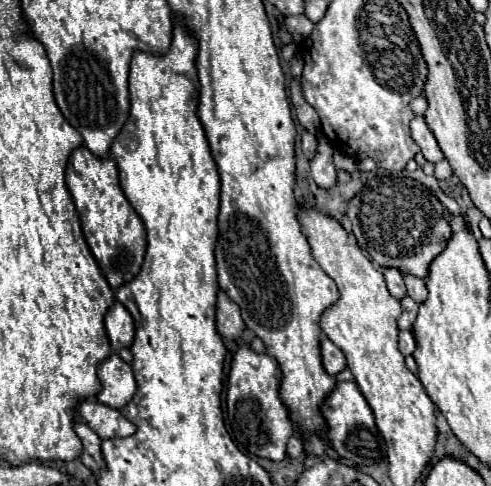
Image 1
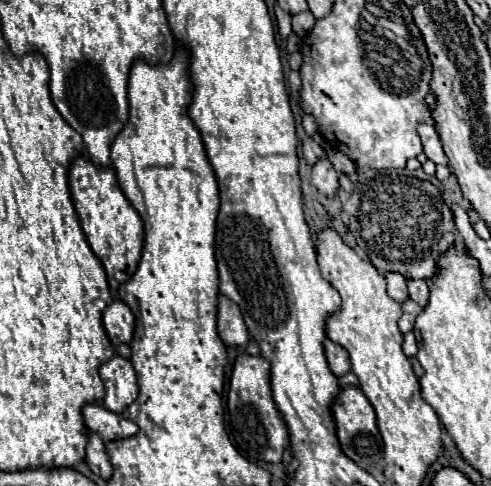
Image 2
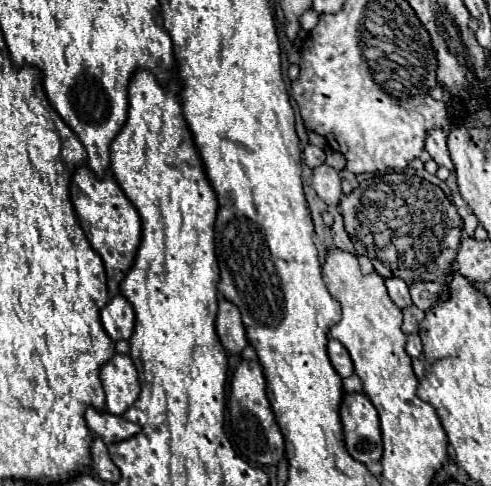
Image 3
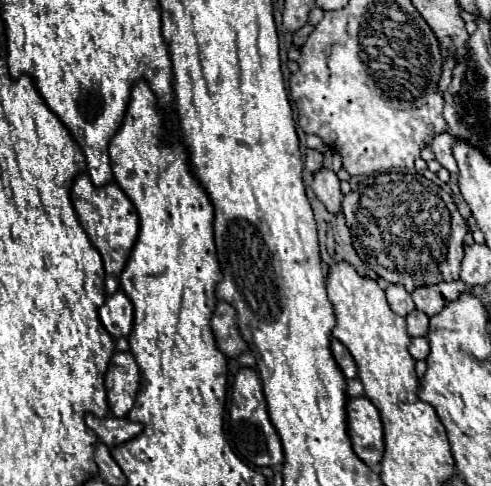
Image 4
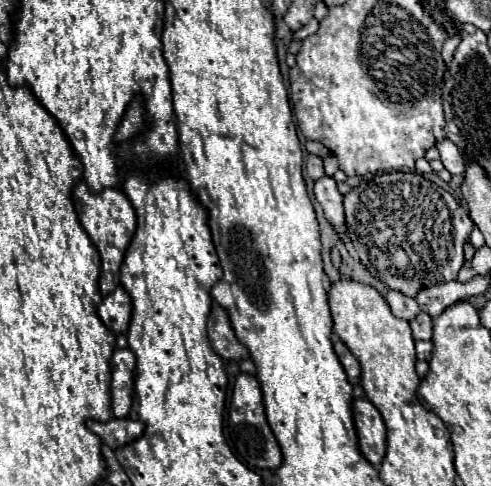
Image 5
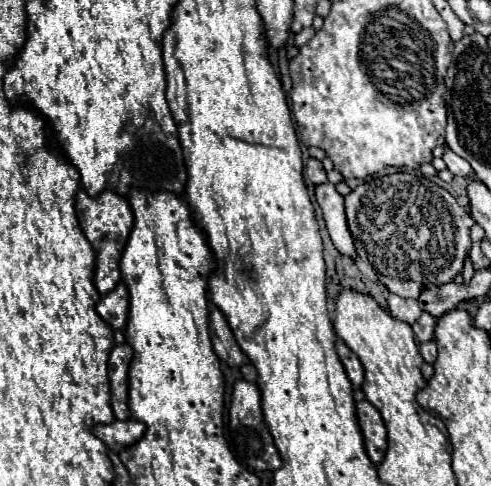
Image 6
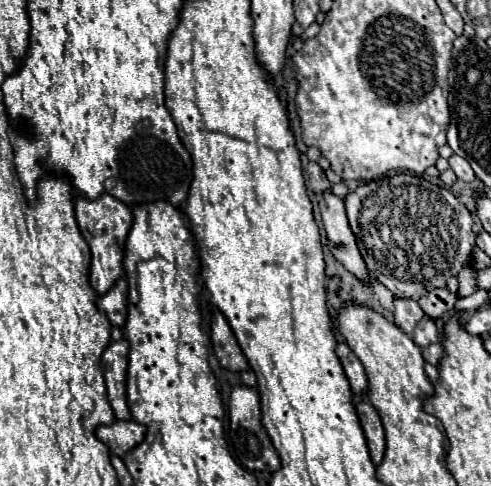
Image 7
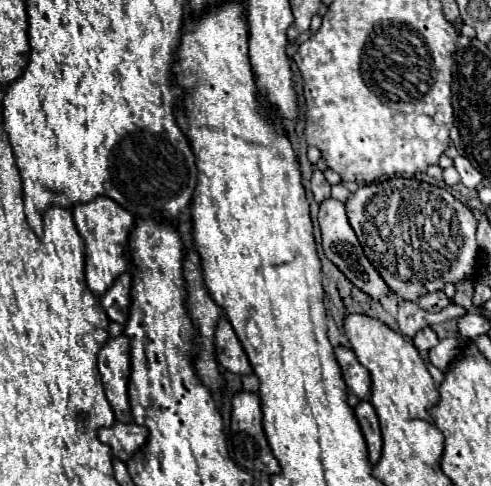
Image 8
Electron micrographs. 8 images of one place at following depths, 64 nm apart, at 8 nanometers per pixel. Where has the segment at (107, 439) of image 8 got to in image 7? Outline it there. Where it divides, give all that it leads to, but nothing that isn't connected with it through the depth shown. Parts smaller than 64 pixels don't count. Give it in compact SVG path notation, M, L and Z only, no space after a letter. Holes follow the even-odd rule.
M116 420L110 426L98 426L96 428L96 436L98 440L102 440L112 454L116 456L124 456L128 450L132 450L136 444L140 444L144 440L146 434L146 426L134 422L134 420Z

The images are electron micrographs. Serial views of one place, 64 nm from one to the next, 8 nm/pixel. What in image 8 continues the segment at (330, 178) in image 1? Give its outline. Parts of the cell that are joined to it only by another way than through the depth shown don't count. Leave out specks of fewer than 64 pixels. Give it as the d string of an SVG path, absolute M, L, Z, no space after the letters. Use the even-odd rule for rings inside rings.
M328 198L320 204L320 214L318 214L318 224L320 224L320 232L322 232L322 248L324 248L324 256L336 264L344 276L356 286L360 288L366 296L370 296L372 300L380 300L382 296L390 296L392 290L388 288L388 284L382 280L382 276L376 272L376 268L370 264L370 260L366 258L356 234L352 232L352 226L348 224L346 218L346 208L342 202Z

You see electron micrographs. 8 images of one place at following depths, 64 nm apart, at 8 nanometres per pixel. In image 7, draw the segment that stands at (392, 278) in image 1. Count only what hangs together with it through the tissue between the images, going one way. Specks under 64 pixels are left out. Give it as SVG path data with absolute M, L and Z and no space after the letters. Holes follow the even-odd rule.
M394 300L394 322L398 328L402 328L406 334L412 334L416 324L424 318L422 308L414 300Z

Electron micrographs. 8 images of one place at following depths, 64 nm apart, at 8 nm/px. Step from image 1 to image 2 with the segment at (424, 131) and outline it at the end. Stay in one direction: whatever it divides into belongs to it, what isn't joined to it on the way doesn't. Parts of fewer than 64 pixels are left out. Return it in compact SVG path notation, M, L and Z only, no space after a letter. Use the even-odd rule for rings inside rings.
M420 124L420 126L418 126L418 134L420 134L420 138L422 138L424 154L426 154L432 162L448 166L448 158L446 158L444 150L442 150L440 136L438 136L436 128L434 128L434 126L430 126L430 124Z

